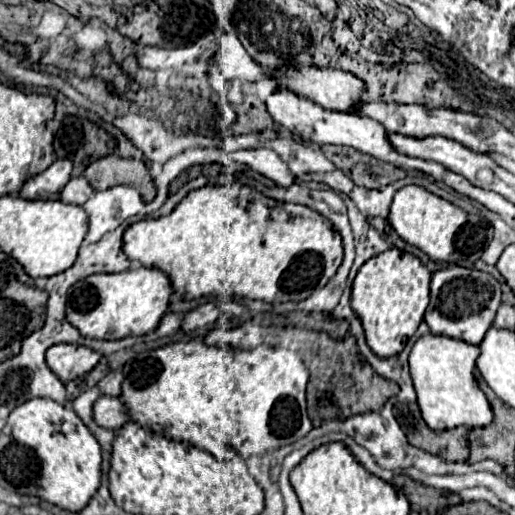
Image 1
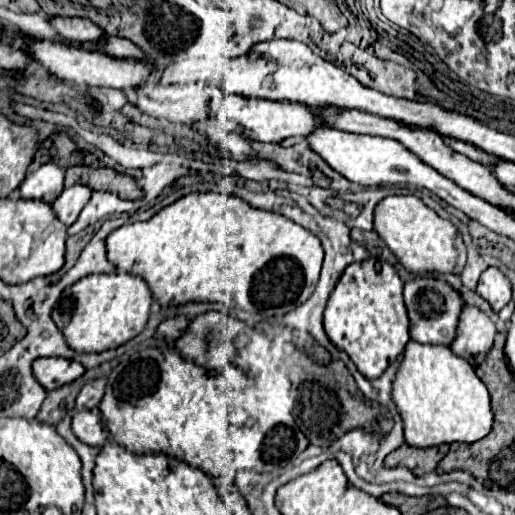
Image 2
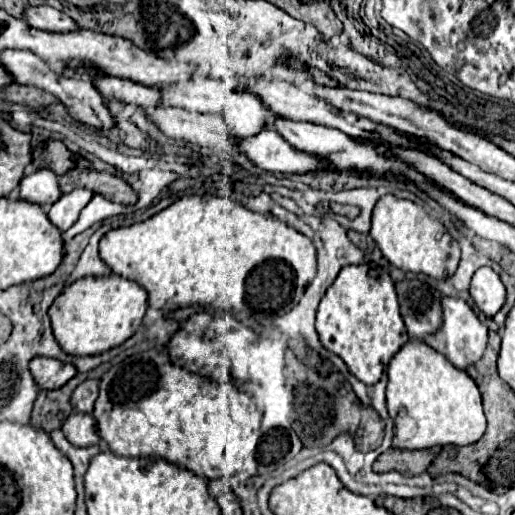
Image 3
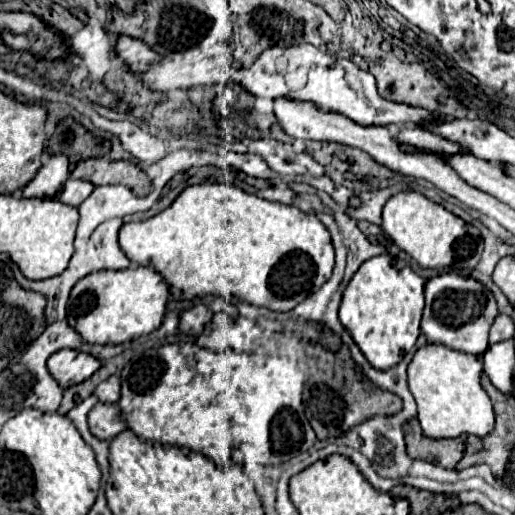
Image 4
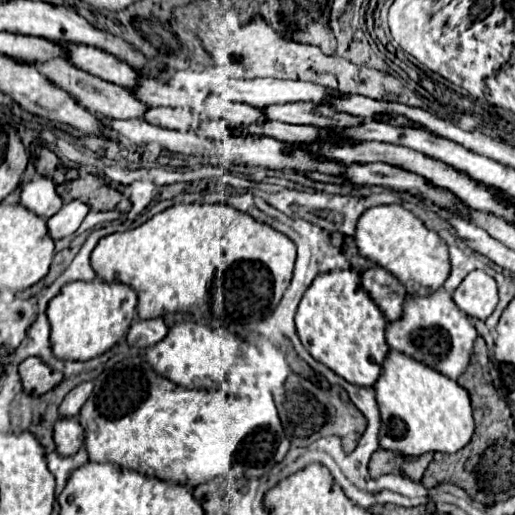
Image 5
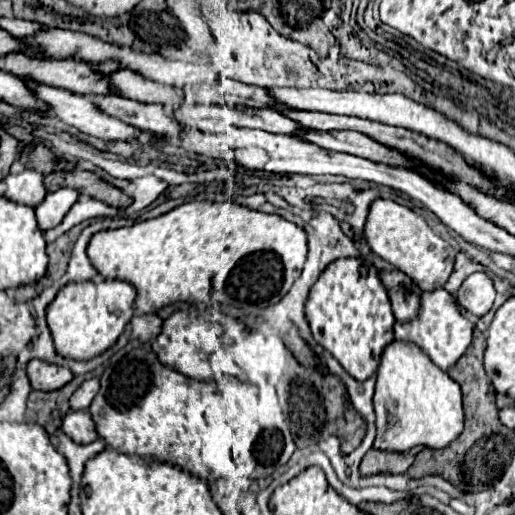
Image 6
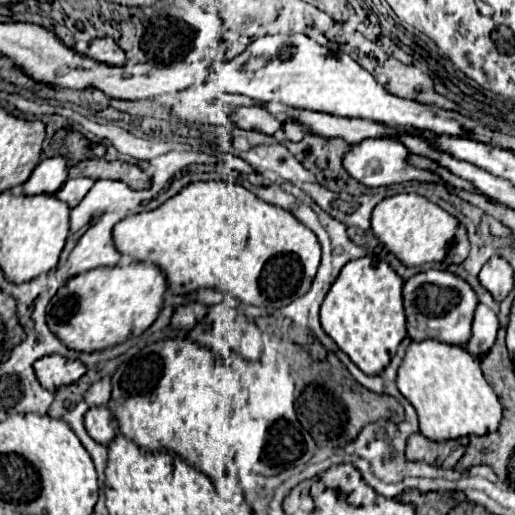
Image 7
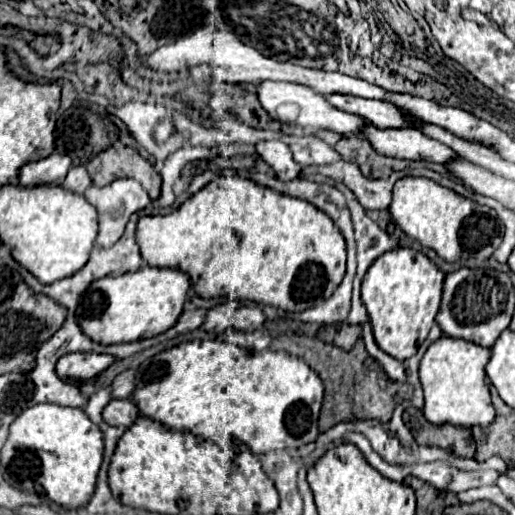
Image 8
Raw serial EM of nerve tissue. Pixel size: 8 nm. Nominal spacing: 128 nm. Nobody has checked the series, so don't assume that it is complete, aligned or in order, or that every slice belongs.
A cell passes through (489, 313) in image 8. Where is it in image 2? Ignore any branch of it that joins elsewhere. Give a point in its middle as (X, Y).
(435, 307)

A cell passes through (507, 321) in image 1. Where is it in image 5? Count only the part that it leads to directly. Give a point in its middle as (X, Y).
(434, 333)

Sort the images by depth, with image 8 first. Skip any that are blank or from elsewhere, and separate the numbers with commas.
8, 1, 4, 7, 2, 3, 6, 5

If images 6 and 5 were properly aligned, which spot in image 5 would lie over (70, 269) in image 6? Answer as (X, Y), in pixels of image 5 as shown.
(78, 269)

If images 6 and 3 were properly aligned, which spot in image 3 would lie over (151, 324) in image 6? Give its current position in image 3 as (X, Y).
(161, 329)

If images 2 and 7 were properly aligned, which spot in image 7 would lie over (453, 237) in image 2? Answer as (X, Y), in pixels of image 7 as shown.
(449, 231)

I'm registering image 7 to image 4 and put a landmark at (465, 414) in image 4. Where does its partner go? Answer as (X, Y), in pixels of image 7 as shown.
(470, 410)

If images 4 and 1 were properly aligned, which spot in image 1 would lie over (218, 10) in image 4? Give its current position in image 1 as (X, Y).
(214, 6)

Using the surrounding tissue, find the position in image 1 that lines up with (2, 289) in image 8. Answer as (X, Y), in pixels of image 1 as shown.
(4, 280)

